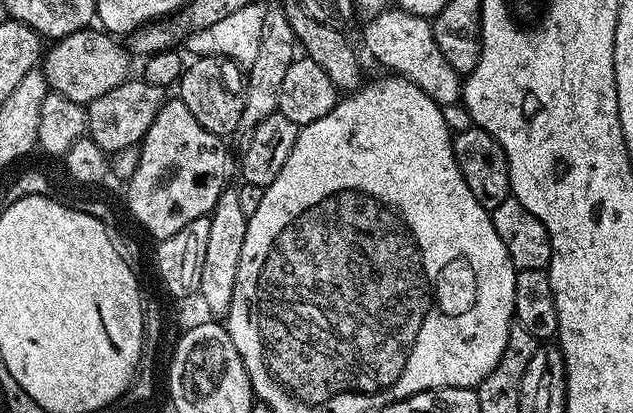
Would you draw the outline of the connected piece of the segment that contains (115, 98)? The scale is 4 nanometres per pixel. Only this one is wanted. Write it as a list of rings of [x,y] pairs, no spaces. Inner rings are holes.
[[[129,79],[123,81],[114,91],[106,91],[106,95],[98,95],[86,107],[88,111],[87,136],[93,137],[106,154],[114,154],[131,145],[139,145],[144,140],[146,131],[150,131],[150,123],[154,123],[154,115],[163,107],[166,100],[166,89],[154,86],[145,79]]]

